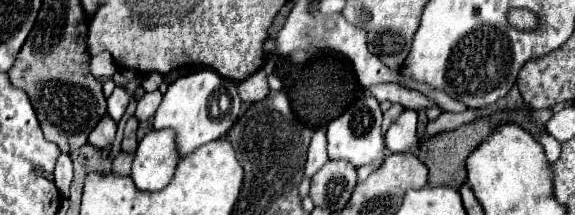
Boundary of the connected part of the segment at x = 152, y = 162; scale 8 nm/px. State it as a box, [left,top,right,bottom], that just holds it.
[130,130,178,192]

